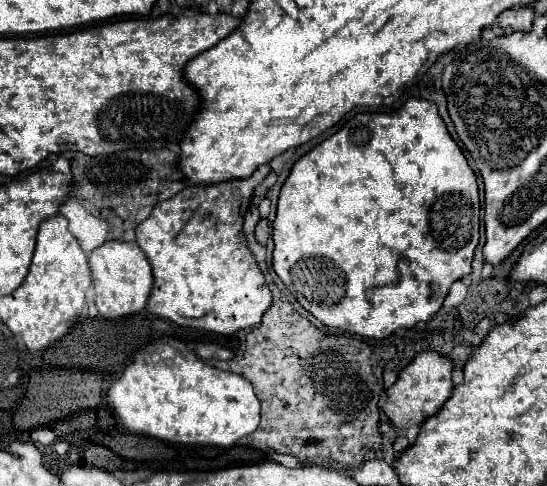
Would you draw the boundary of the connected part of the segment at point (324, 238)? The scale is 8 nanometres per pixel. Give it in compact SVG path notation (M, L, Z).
M410 98L398 112L392 114L356 114L336 134L314 146L292 166L290 176L286 178L280 190L278 212L272 222L272 238L274 238L272 268L280 276L284 286L292 292L292 296L324 326L332 330L348 330L364 338L382 340L400 328L412 328L418 322L430 320L432 314L440 310L450 284L470 274L470 262L474 256L474 248L478 244L478 228L480 228L478 220L480 220L478 184L462 150L450 138L442 118L438 116L436 104L420 98Z

